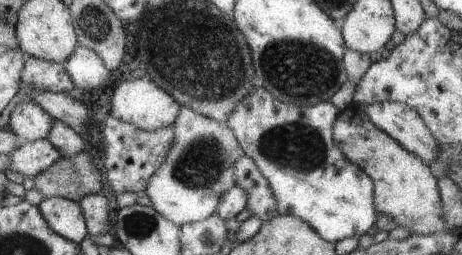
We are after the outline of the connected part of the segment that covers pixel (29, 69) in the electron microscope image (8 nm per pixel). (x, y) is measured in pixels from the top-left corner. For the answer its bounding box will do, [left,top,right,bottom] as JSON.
[20,57,75,93]

